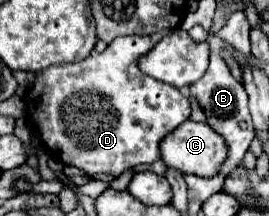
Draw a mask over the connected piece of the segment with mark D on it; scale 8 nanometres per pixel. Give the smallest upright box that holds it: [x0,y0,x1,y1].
[27,32,191,176]

